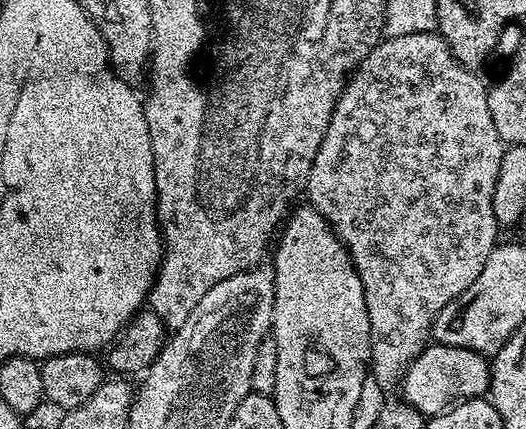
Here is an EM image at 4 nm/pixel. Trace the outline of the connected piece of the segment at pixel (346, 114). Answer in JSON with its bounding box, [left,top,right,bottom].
[306,31,506,389]

